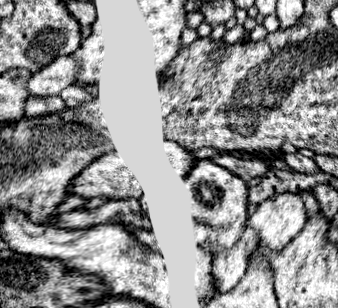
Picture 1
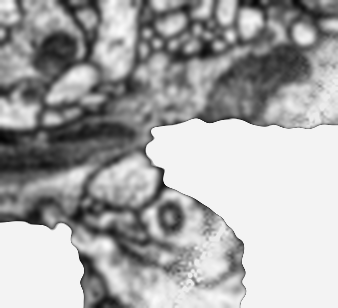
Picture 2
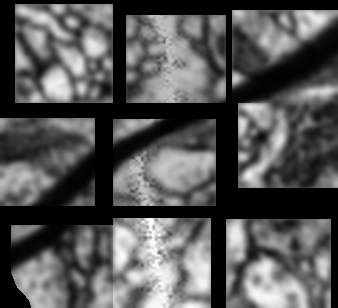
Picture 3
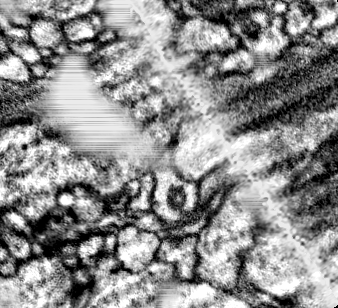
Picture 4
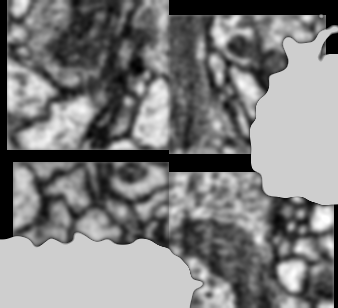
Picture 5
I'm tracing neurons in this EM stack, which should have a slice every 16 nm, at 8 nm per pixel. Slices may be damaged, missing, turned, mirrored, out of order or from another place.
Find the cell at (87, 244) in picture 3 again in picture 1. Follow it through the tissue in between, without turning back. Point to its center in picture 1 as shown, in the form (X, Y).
(330, 202)

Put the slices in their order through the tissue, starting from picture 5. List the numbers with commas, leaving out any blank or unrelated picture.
5, 4, 3, 2, 1

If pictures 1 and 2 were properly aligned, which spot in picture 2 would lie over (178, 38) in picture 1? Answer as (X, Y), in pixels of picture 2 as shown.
(134, 51)

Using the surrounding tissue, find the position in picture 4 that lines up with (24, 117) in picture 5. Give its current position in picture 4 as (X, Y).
(247, 275)

